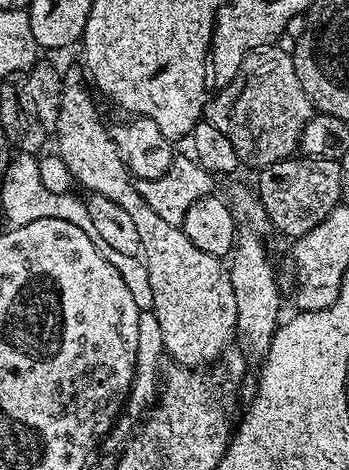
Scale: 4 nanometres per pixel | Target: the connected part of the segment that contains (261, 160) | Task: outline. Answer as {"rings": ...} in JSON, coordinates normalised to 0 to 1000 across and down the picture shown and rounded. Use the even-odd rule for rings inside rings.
{"rings":[[[774,96],[705,117],[679,162],[599,213],[593,253],[662,300],[702,355],[774,355],[831,336],[860,315],[868,274],[903,240],[868,181],[857,181],[837,115],[799,102]]]}

